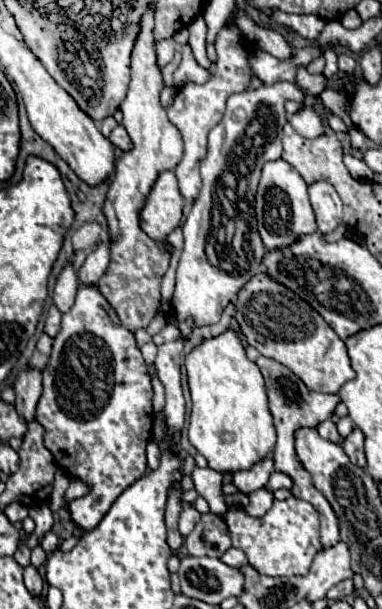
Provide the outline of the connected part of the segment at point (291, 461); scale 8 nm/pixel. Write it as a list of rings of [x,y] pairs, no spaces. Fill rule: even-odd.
[[[260,356],[256,360],[258,368],[262,370],[262,376],[266,380],[266,392],[268,392],[268,402],[270,402],[270,412],[274,418],[274,426],[278,432],[278,442],[276,442],[276,450],[274,450],[274,464],[276,470],[292,476],[294,486],[292,486],[292,494],[296,498],[302,498],[306,502],[310,502],[318,514],[320,514],[320,538],[322,538],[322,546],[334,546],[340,540],[340,528],[338,528],[338,518],[334,514],[334,510],[330,508],[330,502],[322,496],[322,492],[318,492],[312,484],[312,476],[300,466],[298,458],[296,458],[296,450],[294,450],[294,430],[300,426],[318,426],[322,420],[328,420],[336,408],[336,404],[340,402],[340,398],[336,394],[322,394],[322,392],[310,392],[304,382],[284,364]]]

